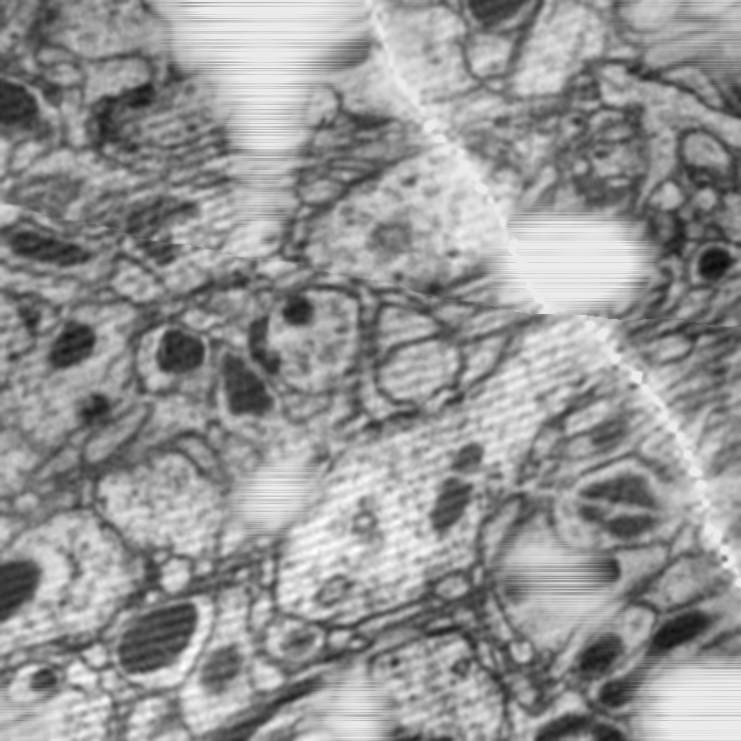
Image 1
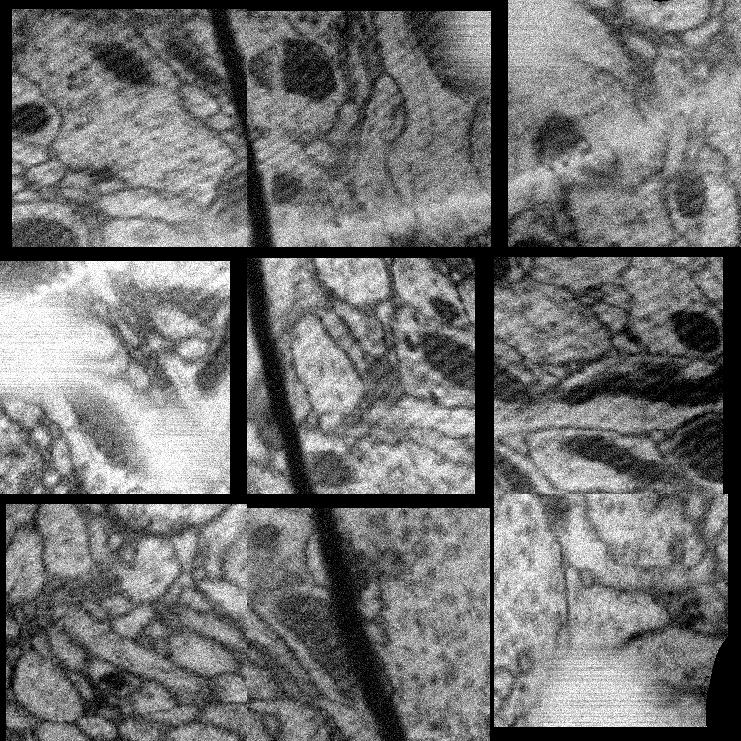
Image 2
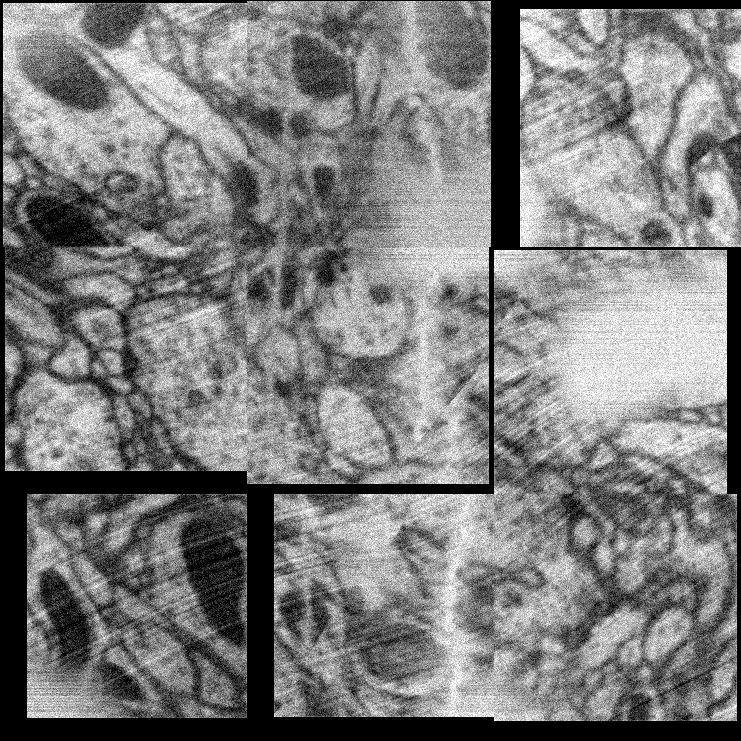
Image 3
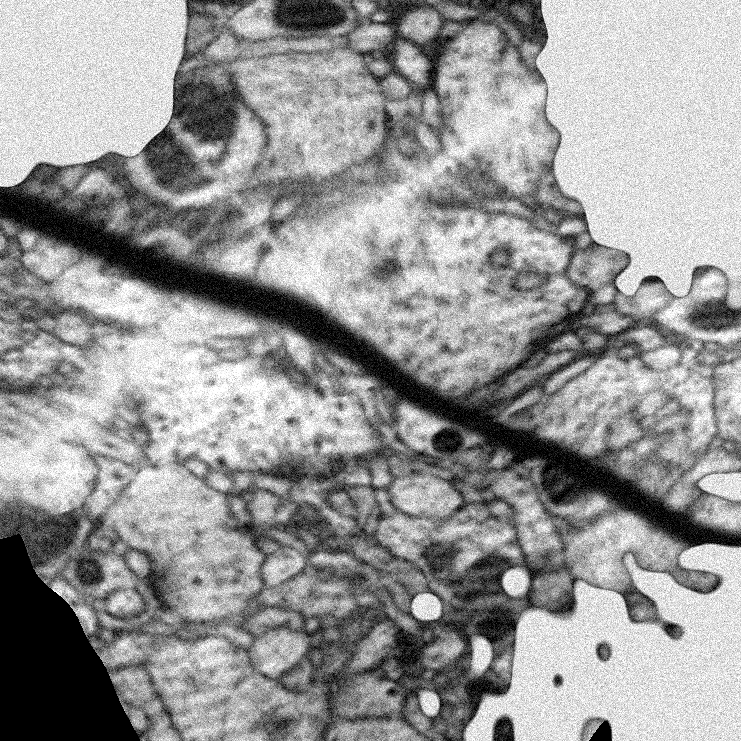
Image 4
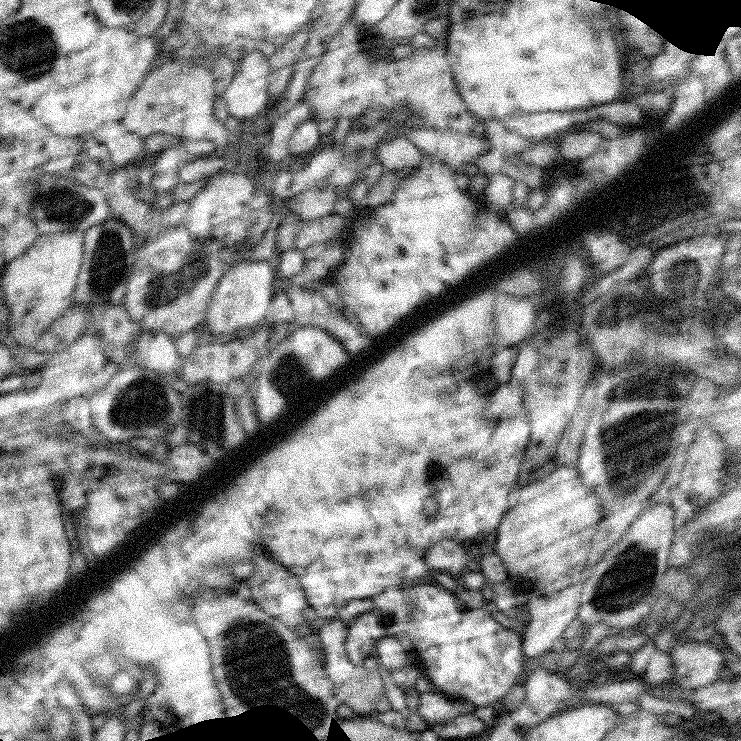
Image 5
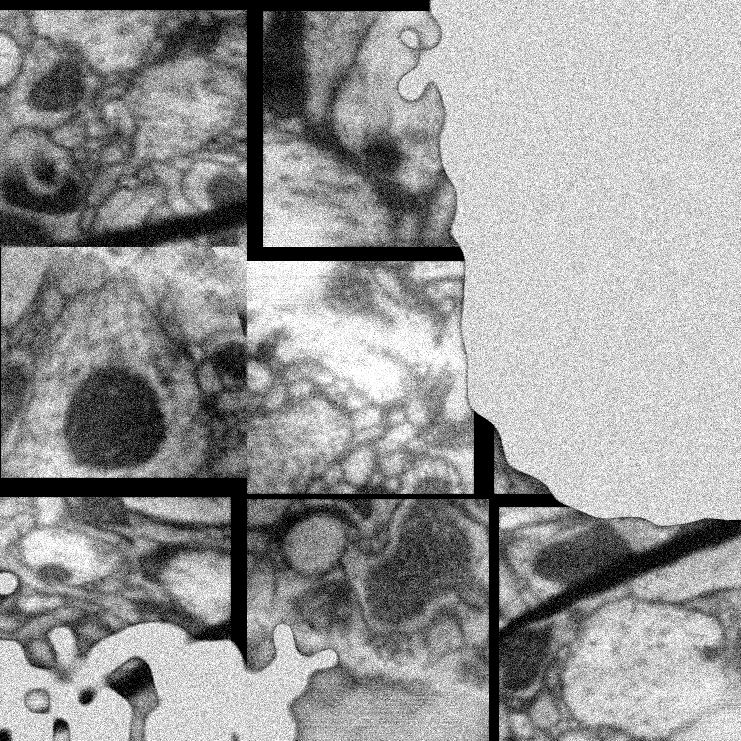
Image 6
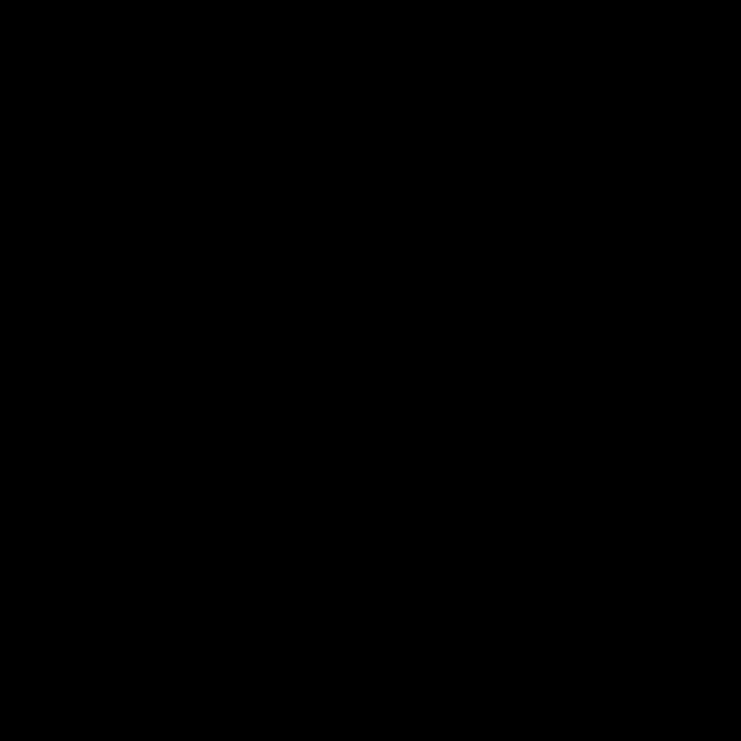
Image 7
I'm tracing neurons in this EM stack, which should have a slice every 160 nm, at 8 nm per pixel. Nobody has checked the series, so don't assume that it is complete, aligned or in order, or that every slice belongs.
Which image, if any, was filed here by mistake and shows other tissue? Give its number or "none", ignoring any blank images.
6

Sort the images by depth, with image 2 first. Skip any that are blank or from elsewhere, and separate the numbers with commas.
2, 3, 1, 4, 5

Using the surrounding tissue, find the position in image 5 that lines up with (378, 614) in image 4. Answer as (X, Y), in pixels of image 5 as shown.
(196, 169)

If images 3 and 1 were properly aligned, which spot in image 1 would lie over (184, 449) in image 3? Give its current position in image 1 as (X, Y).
(433, 564)

